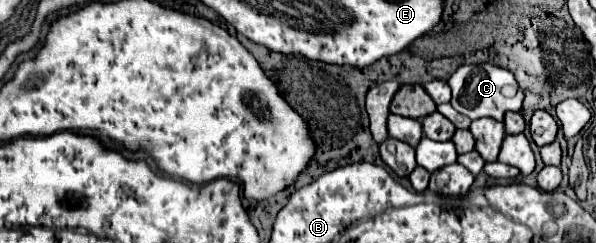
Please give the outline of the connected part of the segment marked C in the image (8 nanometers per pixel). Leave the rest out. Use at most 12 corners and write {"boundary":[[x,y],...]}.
{"boundary":[[462,65],[448,79],[450,105],[504,121],[524,93],[508,69]]}

